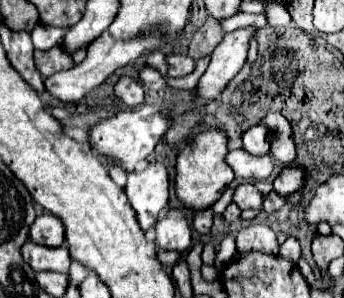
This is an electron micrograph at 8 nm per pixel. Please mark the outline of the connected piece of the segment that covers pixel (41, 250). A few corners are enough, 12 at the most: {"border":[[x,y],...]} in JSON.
{"border":[[33,242],[21,246],[21,256],[35,272],[67,274],[67,246],[47,248]]}

